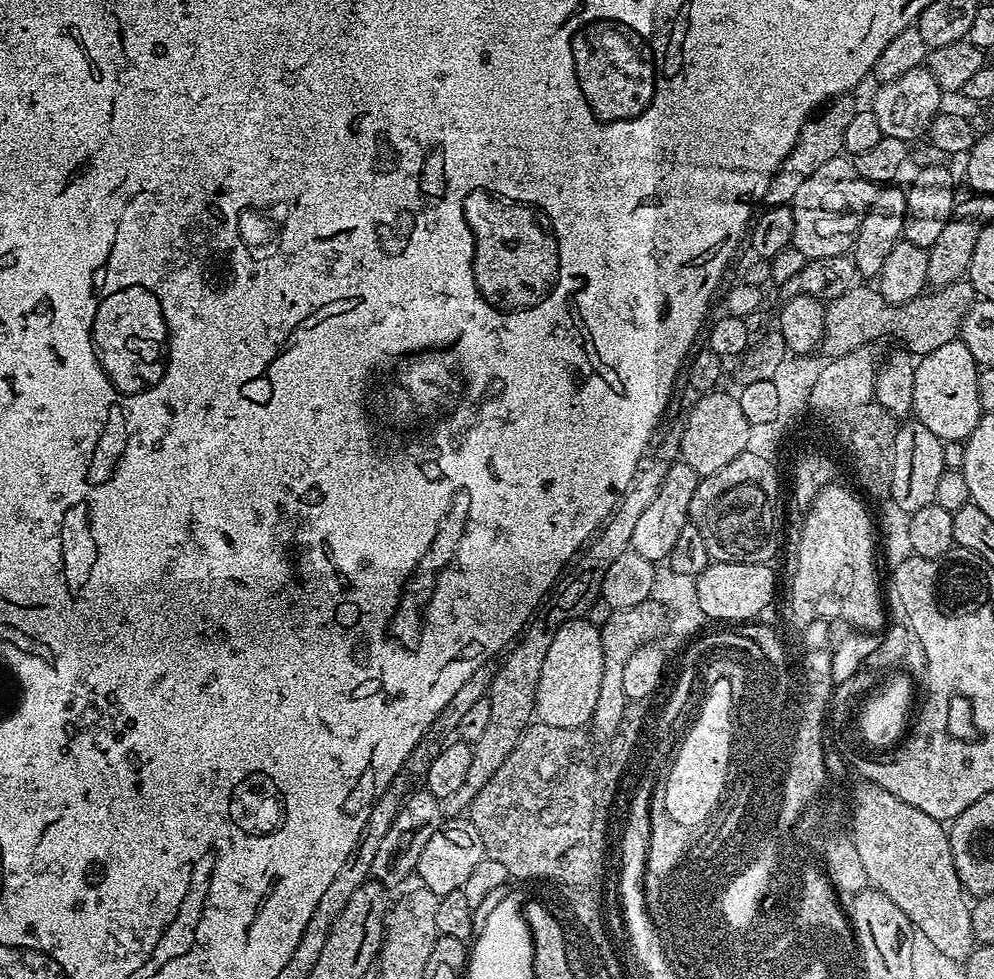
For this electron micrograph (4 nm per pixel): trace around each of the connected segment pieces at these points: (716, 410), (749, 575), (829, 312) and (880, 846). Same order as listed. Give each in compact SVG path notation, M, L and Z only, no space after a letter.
M713 390L705 392L700 400L688 412L688 421L683 421L683 432L680 440L680 460L690 465L702 478L722 470L726 462L734 462L738 454L749 447L748 431L750 425L742 406L735 395Z
M709 563L708 569L694 580L695 607L701 608L708 620L714 620L712 622L754 619L759 612L767 610L776 592L776 576L770 569L768 564Z
M967 279L956 280L945 288L925 291L918 298L914 298L905 304L891 304L882 298L882 294L875 287L859 288L853 286L848 292L836 297L824 309L824 339L822 341L822 352L828 358L837 358L850 354L859 348L867 348L875 345L875 340L883 336L897 336L903 347L911 352L913 357L919 358L938 350L938 346L946 346L946 342L957 339L960 334L960 327L966 318L966 314L976 303L978 297Z
M860 782L855 788L860 793L854 845L867 883L886 894L910 918L913 929L946 954L946 958L967 960L974 947L972 908L954 866L948 828L930 818L930 814L922 814L922 810L910 806L910 802L894 798L882 786Z

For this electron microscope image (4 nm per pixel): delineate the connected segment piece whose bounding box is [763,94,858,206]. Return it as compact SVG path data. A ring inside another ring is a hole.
M845 94L821 107L805 124L800 132L800 141L796 144L796 149L784 159L782 167L776 171L776 177L772 180L772 185L766 190L763 198L765 205L787 204L791 205L794 194L798 194L798 186L814 174L814 170L819 170L830 158L841 155L844 152L846 142L846 129L850 118L858 111L858 104L852 101L851 95Z

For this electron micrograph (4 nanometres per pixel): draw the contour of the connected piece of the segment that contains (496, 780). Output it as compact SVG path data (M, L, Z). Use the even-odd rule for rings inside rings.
M533 723L524 729L520 740L514 746L512 753L498 766L498 770L478 790L474 802L468 807L467 819L472 821L474 830L482 838L485 857L500 862L506 870L520 873L520 876L555 876L556 880L568 880L568 884L588 884L596 872L600 872L600 852L606 844L600 841L600 824L596 824L596 812L592 812L592 779L597 774L597 753L592 752L592 740L584 728L559 728L549 724Z

